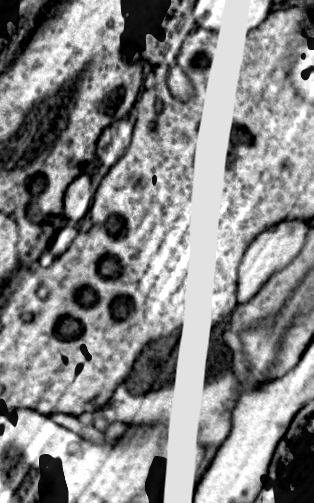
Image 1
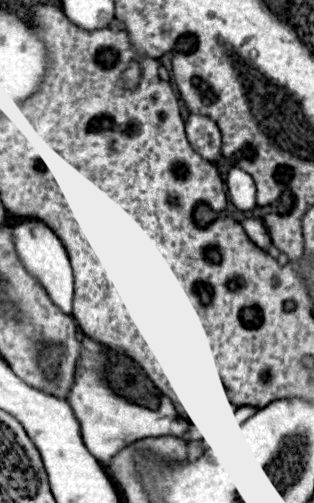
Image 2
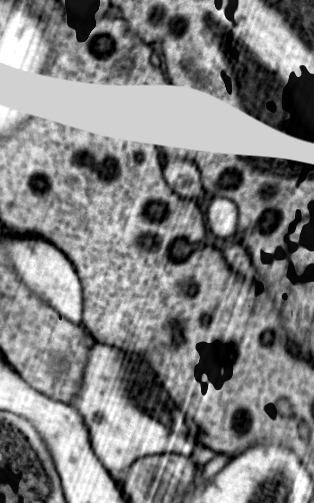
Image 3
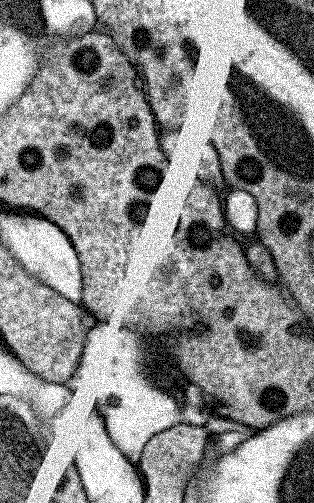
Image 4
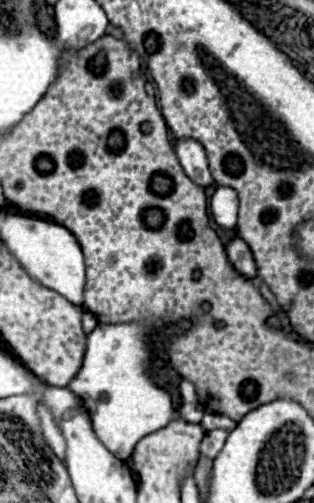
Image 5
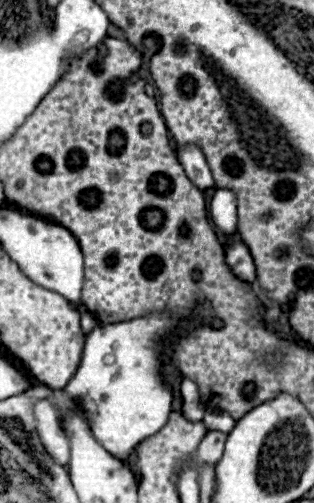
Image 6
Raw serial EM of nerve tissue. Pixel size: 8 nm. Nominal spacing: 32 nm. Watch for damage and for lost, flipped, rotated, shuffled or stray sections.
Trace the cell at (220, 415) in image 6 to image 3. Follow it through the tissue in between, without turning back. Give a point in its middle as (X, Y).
(202, 454)

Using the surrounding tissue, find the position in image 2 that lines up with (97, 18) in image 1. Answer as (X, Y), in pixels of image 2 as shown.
(224, 6)

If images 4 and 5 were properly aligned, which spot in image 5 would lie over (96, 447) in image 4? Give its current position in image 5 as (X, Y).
(83, 442)

